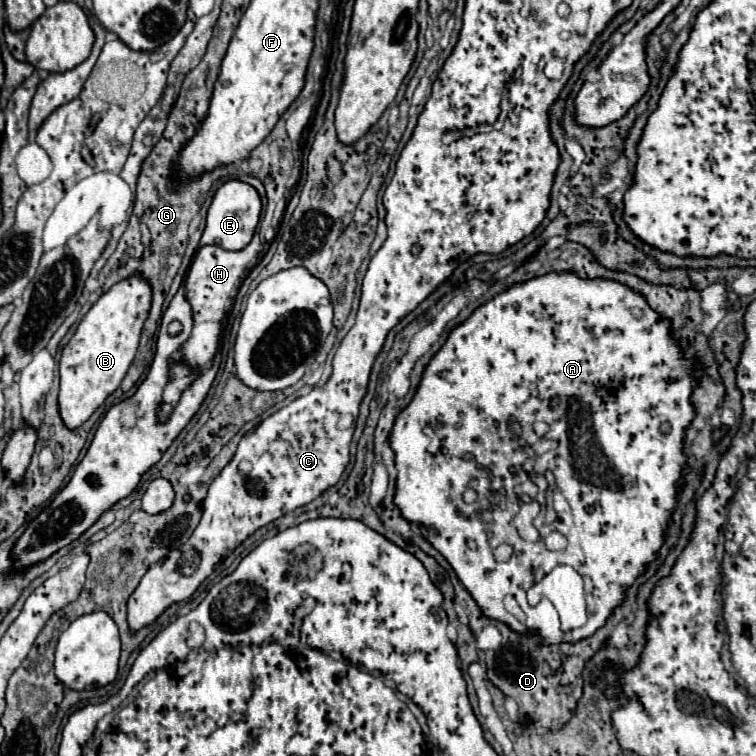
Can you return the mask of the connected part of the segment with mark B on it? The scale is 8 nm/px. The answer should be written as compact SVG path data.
M131 276L111 286L111 290L107 290L83 316L59 360L59 414L69 430L77 430L105 402L105 398L119 388L135 358L149 306L149 284L139 276Z

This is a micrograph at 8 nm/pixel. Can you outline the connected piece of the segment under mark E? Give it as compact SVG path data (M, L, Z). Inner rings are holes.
M229 180L225 182L217 192L215 198L209 206L207 212L207 226L203 232L199 247L207 244L217 244L225 250L241 250L249 244L253 230L259 222L259 212L261 212L261 198L259 194L245 182L239 180Z

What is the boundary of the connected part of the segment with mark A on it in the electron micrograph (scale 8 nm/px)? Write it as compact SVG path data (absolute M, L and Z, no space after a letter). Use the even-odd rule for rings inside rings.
M543 274L509 286L493 300L475 308L465 322L449 332L445 344L425 366L415 398L397 414L389 434L397 468L393 502L407 522L421 524L425 530L435 528L435 532L425 538L451 564L487 618L499 620L511 626L511 630L519 630L519 634L523 634L523 630L539 630L547 646L589 638L595 630L605 626L613 610L625 602L629 586L659 558L665 534L673 524L671 516L683 490L679 482L683 478L683 464L687 462L683 452L685 428L697 414L691 402L697 386L693 378L695 368L697 360L683 358L679 342L671 342L671 326L659 322L659 314L647 306L643 294L635 294L635 290L621 282L579 278L579 274ZM513 416L523 428L523 440L535 442L537 436L531 430L531 422L543 420L549 424L547 440L557 442L553 450L535 456L535 472L543 474L543 470L549 468L557 480L553 496L557 520L545 530L565 534L569 544L561 552L545 550L543 542L525 542L517 530L507 524L519 510L509 466L521 466L527 458L525 448L519 448L517 438L509 430L509 418ZM423 426L431 426L443 442L443 450L437 456L427 452ZM473 444L477 458L463 458L473 452ZM469 490L477 494L475 502L465 502ZM583 536L591 538L591 542L587 544ZM503 542L511 544L515 552L511 560L499 564L493 558L493 548ZM555 564L573 566L585 580L589 620L583 628L561 632L557 610L547 600L541 600L537 606L529 606L525 600L525 592L531 584ZM505 594L513 594L523 606L527 622L519 622L503 608Z

